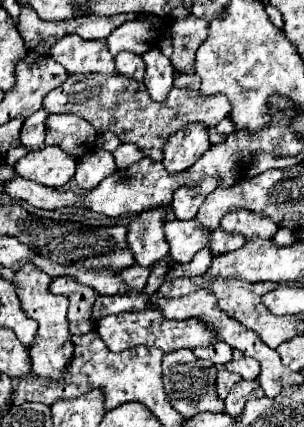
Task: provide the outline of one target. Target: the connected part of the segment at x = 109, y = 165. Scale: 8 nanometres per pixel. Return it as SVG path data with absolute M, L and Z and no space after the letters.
M96 147L92 152L88 152L88 156L82 156L80 160L77 160L74 180L80 188L92 190L104 178L116 171L117 167L112 153Z

